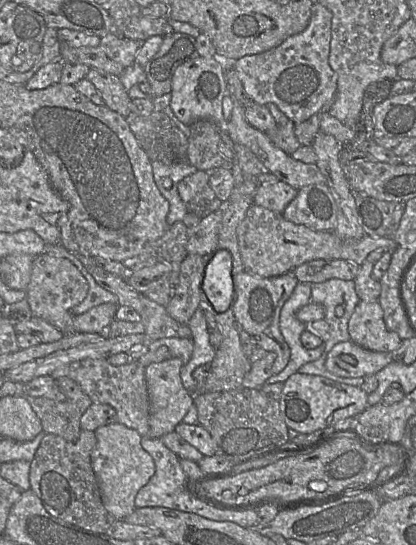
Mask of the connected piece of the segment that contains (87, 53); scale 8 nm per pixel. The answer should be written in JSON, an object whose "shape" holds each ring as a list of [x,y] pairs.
{"shape":[[[61,43],[60,59],[63,63],[84,64],[90,68],[102,70],[118,77],[124,71],[124,67],[111,60],[100,45],[97,47],[74,48]]]}

